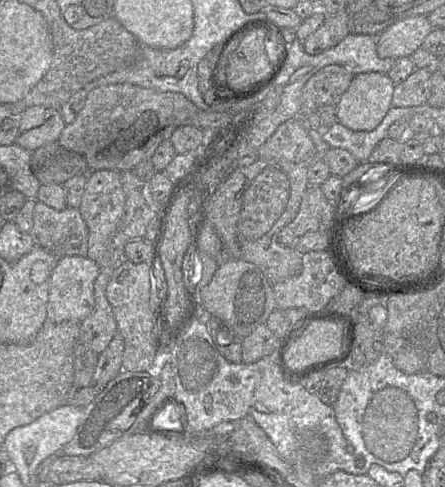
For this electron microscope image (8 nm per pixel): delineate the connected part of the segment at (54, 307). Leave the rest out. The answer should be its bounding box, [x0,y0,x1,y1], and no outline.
[47,256,100,323]

